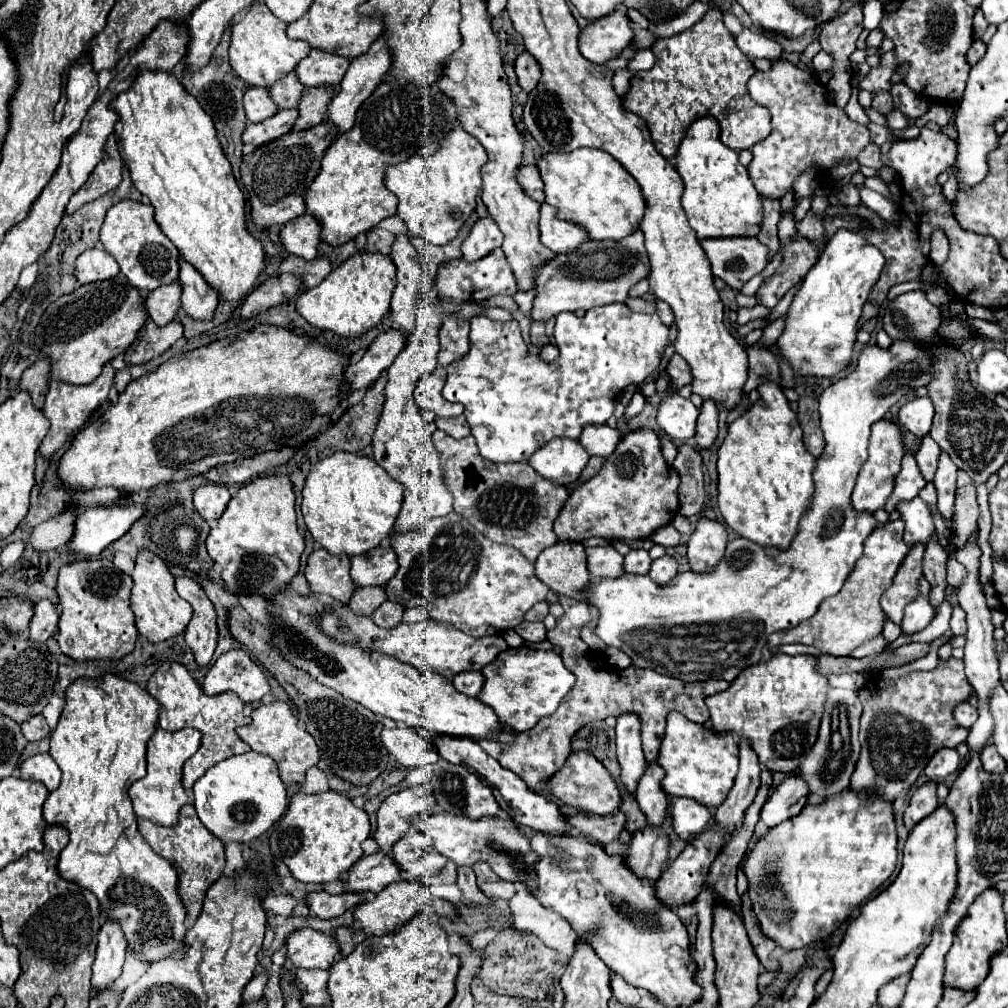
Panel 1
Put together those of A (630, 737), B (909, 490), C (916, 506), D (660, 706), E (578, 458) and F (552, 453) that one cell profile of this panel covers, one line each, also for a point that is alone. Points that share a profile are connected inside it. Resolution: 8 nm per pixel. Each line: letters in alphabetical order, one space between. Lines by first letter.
A
B
C
D
E F

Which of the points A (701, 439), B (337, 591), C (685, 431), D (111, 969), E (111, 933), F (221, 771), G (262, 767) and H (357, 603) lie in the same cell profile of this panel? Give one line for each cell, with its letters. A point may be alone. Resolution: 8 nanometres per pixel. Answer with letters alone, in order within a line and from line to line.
A
B
C
D E
F G
H

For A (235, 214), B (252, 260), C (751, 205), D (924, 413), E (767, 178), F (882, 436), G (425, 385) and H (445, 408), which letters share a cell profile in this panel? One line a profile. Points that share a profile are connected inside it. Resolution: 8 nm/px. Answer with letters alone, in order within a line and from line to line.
A B
C
D
E
F
G H

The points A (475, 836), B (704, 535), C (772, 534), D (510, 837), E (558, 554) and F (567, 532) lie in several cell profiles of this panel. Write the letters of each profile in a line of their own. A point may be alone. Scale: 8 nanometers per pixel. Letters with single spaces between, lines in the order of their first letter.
A D
B
C
E
F

